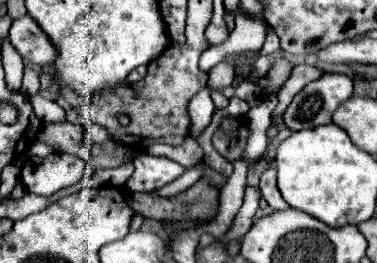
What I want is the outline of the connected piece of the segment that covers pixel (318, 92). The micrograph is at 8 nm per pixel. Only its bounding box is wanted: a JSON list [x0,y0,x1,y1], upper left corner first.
[283,74,353,132]

